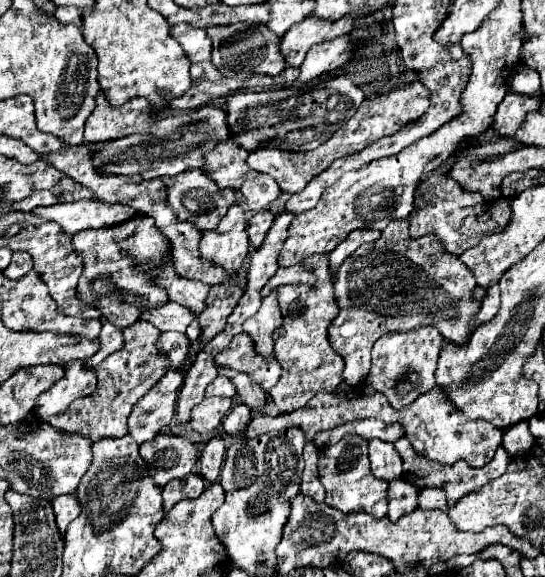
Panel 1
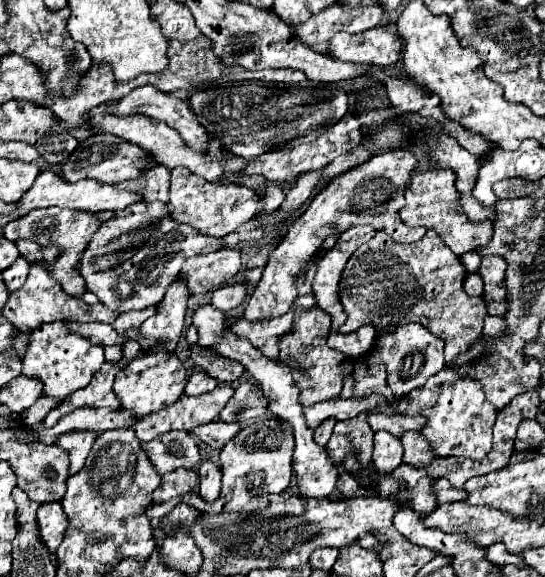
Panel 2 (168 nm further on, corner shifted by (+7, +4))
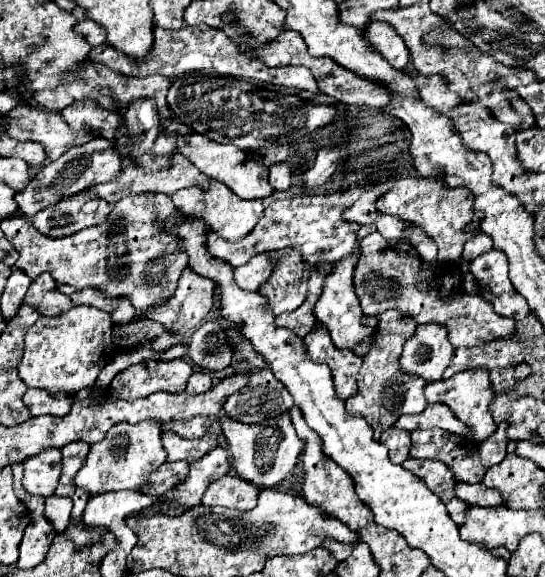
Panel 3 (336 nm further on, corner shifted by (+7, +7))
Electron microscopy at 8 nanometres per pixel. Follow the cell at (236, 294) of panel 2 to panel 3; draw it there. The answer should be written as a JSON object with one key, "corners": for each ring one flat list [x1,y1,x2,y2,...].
{"corners":[[258,254,248,264,234,268,234,280,240,288,244,288,248,292,256,292,260,288,260,284,264,284,268,280,272,266,274,264,268,260,266,254]]}

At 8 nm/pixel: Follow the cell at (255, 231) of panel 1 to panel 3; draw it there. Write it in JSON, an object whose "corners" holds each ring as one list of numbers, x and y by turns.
{"corners":[[273,164,268,167,269,183,276,191,285,191,292,184,292,170,288,164]]}

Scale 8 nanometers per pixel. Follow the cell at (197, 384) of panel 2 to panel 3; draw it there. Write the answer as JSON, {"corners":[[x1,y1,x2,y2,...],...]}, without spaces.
{"corners":[[194,372,190,378,188,378,188,386,186,386,186,392,190,394,202,394,206,392,208,388,212,386,212,378,208,372]]}

